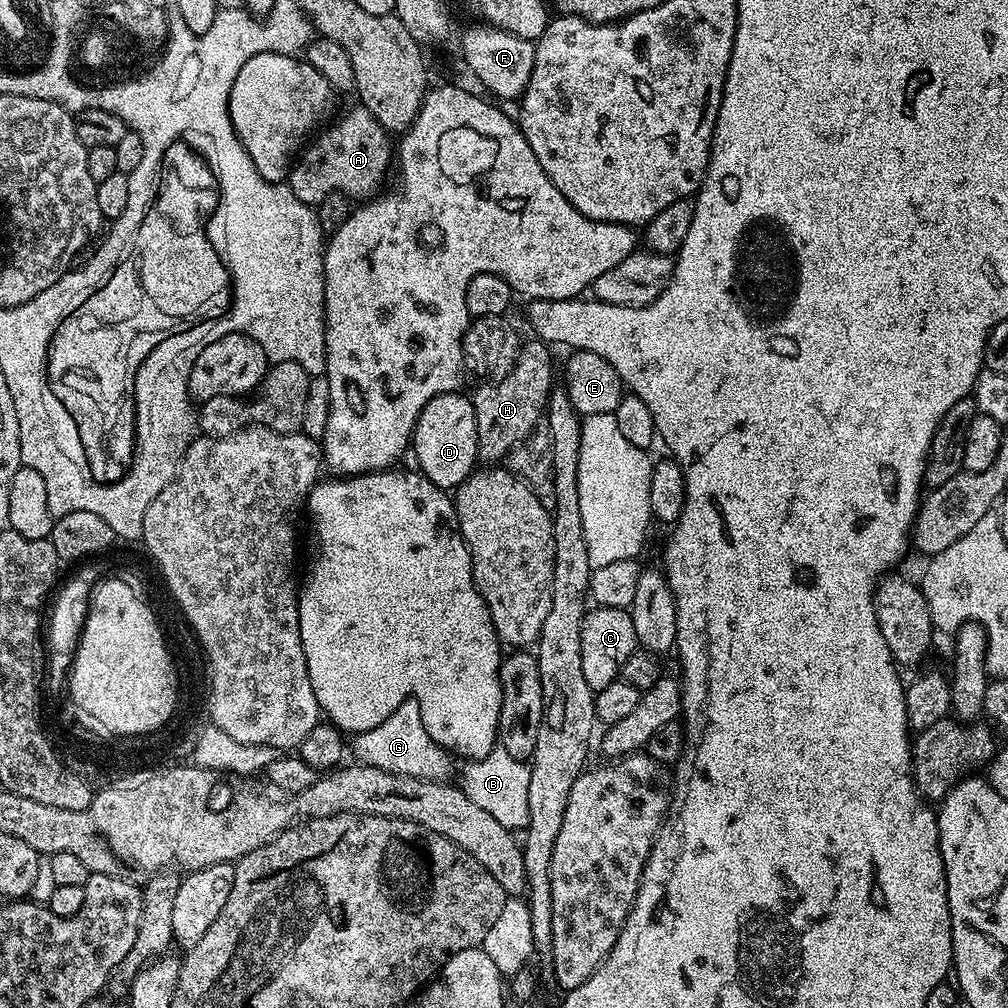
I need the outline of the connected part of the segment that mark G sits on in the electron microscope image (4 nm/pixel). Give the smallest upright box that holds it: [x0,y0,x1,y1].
[350,698,452,781]

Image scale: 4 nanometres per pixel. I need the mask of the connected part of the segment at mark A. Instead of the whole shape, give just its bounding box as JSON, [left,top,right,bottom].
[286,106,394,205]

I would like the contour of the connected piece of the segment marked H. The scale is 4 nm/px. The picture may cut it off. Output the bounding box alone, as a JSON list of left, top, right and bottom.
[471,338,554,461]

